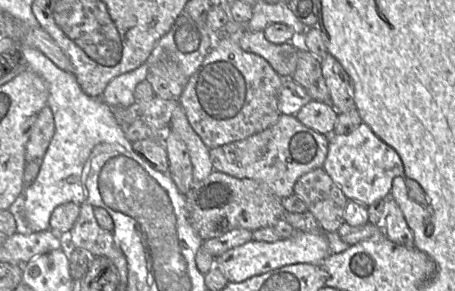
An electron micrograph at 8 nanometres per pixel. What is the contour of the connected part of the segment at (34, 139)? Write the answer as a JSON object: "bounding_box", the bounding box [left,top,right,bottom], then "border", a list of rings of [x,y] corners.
{"bounding_box":[25,105,54,163],"border":[[[46,105],[39,113],[26,145],[25,159],[27,163],[43,159],[54,133],[54,116],[51,108]]]}

